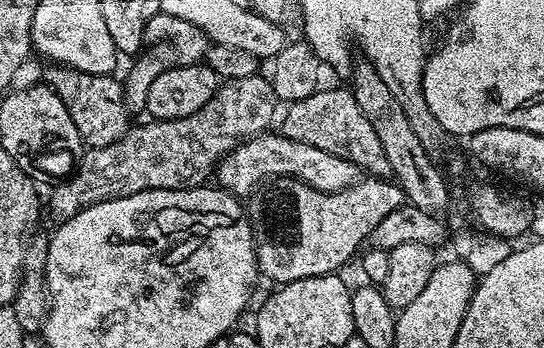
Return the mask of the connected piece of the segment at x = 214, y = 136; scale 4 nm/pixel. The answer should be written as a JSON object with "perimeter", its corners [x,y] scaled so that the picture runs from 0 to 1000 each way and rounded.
{"perimeter":[[[489,216],[412,230],[362,328],[331,345],[272,342],[270,356],[250,353],[235,368],[226,394],[200,420],[160,425],[138,491],[110,514],[94,552],[103,635],[134,626],[151,598],[178,580],[230,569],[267,546],[368,537],[419,437],[460,391],[500,365],[506,307],[506,261]]]}

